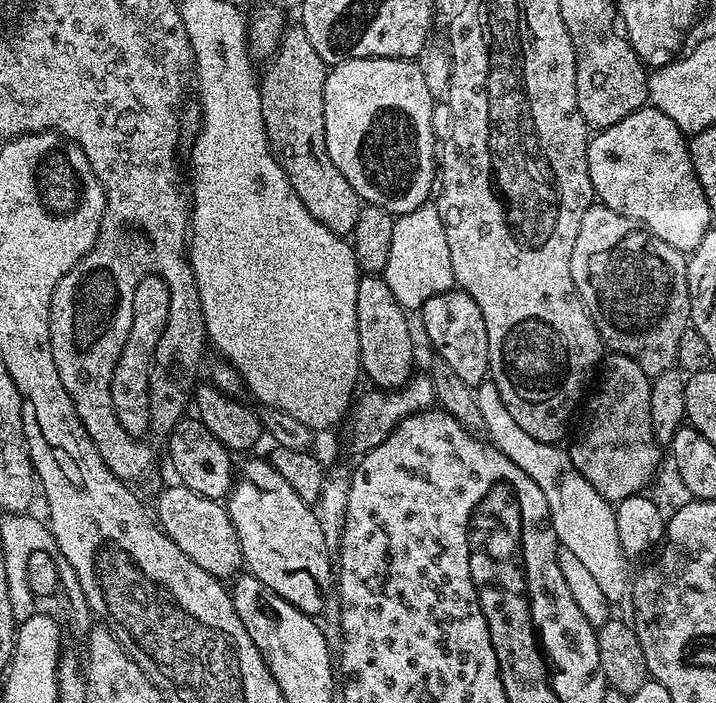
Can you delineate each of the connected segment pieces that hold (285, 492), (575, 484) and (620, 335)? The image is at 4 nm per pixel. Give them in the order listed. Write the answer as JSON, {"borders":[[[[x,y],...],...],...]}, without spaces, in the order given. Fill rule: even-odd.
{"borders":[[[[262,458],[248,460],[241,468],[239,465],[232,490],[226,497],[226,507],[230,522],[234,522],[234,530],[240,539],[247,571],[270,586],[274,594],[286,598],[290,606],[298,606],[298,610],[307,616],[319,617],[324,611],[324,597],[334,588],[334,564],[330,559],[330,549],[322,538],[322,526],[310,504],[294,492],[293,487],[267,459]]],[[[485,378],[481,384],[475,385],[474,391],[478,410],[482,414],[483,431],[488,432],[487,439],[492,447],[506,454],[506,458],[510,458],[518,470],[530,474],[538,490],[542,490],[559,547],[570,550],[570,554],[575,554],[583,562],[609,602],[617,602],[623,596],[625,599],[630,592],[629,561],[622,550],[622,542],[618,542],[615,507],[602,498],[602,494],[598,494],[598,490],[586,482],[586,478],[582,478],[571,455],[565,449],[563,452],[563,447],[530,438],[530,434],[526,434],[526,430],[514,422],[510,410],[506,410],[506,402],[502,402],[502,394],[498,394],[498,386],[494,386],[491,378]]],[[[593,202],[582,217],[582,226],[578,226],[578,238],[574,238],[570,274],[574,278],[576,292],[582,298],[601,340],[613,353],[628,356],[638,362],[638,366],[642,366],[649,378],[655,378],[674,368],[678,342],[692,319],[685,253],[662,242],[662,238],[658,238],[637,220],[618,214],[605,204]]]]}

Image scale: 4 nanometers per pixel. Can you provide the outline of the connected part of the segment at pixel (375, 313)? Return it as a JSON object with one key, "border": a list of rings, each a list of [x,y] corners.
{"border":[[[364,274],[358,282],[358,346],[360,347],[360,366],[363,375],[373,380],[380,390],[403,388],[408,377],[413,375],[412,354],[414,342],[408,329],[405,309],[400,307],[398,298],[386,286],[383,275]]]}

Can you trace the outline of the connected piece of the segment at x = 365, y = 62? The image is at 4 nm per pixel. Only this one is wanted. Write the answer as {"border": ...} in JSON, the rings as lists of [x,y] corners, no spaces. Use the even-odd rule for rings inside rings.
{"border":[[[367,56],[357,60],[343,60],[341,64],[333,64],[328,69],[326,86],[324,87],[324,117],[326,118],[326,150],[330,154],[330,162],[338,166],[342,178],[354,186],[354,190],[360,195],[364,204],[373,204],[392,213],[393,217],[406,214],[410,210],[418,210],[418,206],[429,203],[428,191],[433,191],[434,181],[438,176],[438,140],[436,144],[436,132],[432,129],[432,99],[434,93],[429,88],[426,78],[422,78],[422,70],[419,63],[412,60],[391,60],[390,58],[378,58]]]}

